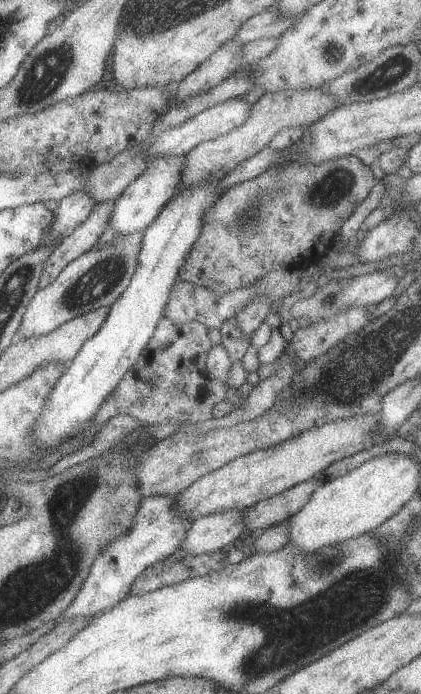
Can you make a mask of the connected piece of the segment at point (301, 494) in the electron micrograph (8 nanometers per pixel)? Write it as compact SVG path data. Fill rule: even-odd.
M313 478L248 507L243 512L247 532L258 531L261 528L268 529L289 521L309 504L313 494L327 482L326 479Z

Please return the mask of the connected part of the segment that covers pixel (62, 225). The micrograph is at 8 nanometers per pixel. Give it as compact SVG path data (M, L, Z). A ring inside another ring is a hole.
M87 188L67 194L60 201L56 211L56 219L46 235L47 246L55 244L55 242L60 243L67 235L70 235L91 216L95 205L95 200L87 192Z

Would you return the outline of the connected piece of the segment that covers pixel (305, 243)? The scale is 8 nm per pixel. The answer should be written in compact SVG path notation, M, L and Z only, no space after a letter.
M356 154L337 158L337 160L325 161L321 164L313 164L309 160L295 159L294 161L285 161L280 165L273 165L254 179L237 183L223 193L221 200L209 212L209 216L205 216L204 231L201 232L201 238L197 240L195 248L189 254L189 260L185 261L185 268L181 268L180 279L218 293L227 294L227 292L241 290L241 288L247 288L251 284L257 284L257 280L263 280L265 276L276 270L281 270L281 268L302 269L307 268L307 265L317 264L317 262L321 262L321 258L327 252L335 249L337 238L341 234L345 223L353 216L353 212L367 200L367 196L371 194L371 190L377 182L378 180L375 179L375 174L373 174L373 168L365 164Z

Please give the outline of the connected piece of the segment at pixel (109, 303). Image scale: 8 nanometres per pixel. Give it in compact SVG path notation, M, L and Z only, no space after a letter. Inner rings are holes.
M141 230L133 234L116 234L111 245L95 248L68 264L59 278L51 286L40 289L29 304L24 323L19 328L18 340L45 336L78 316L100 308L111 308L129 288L139 268L145 233Z

